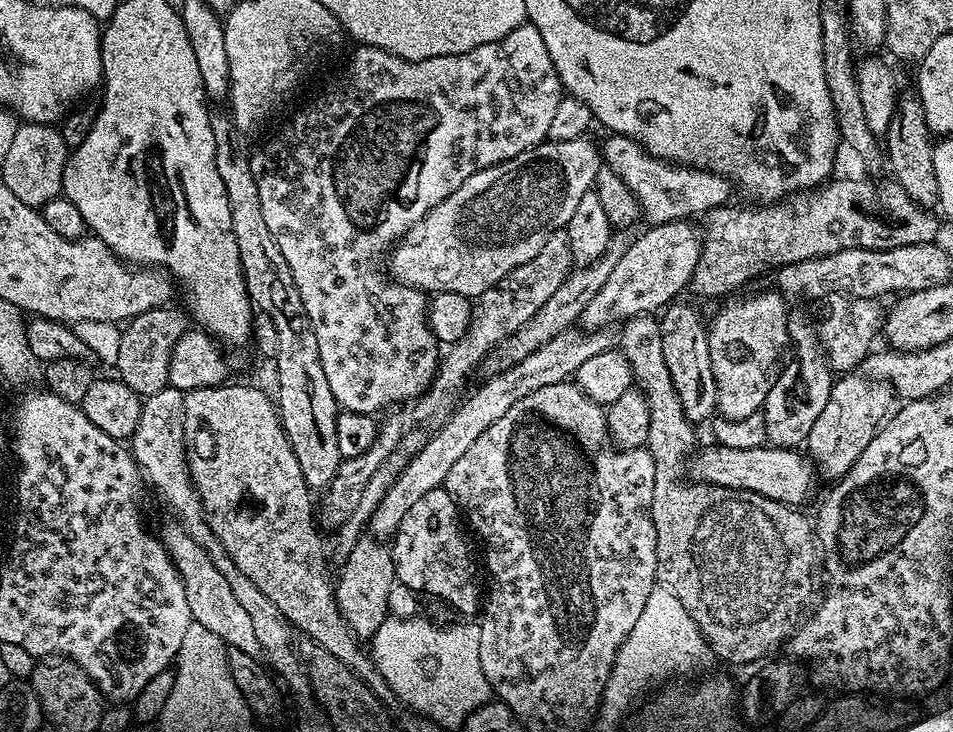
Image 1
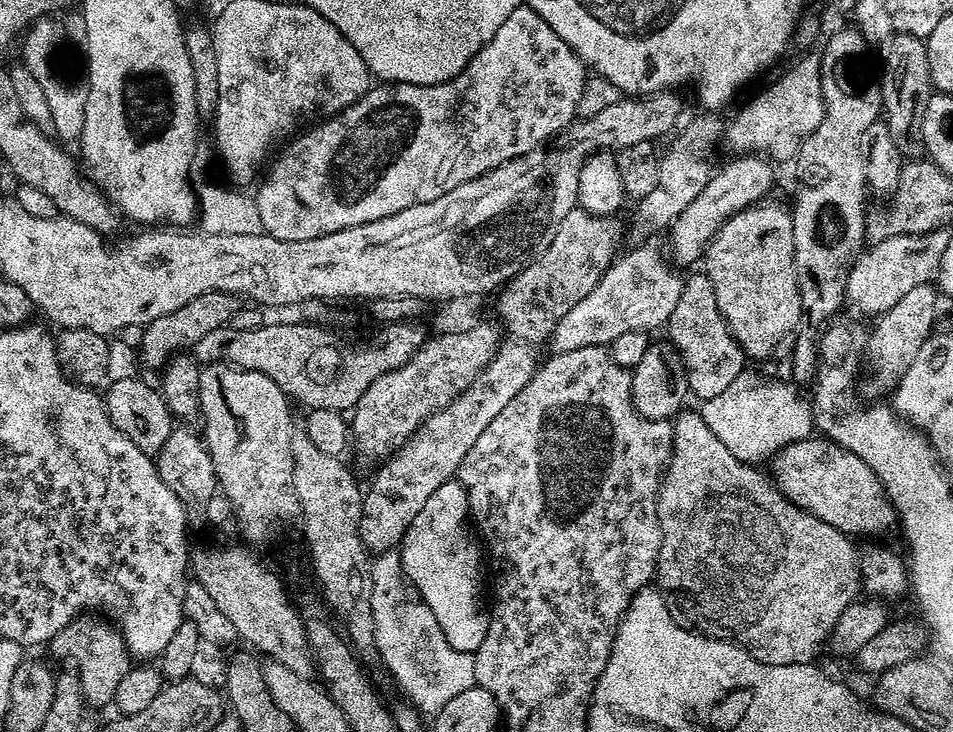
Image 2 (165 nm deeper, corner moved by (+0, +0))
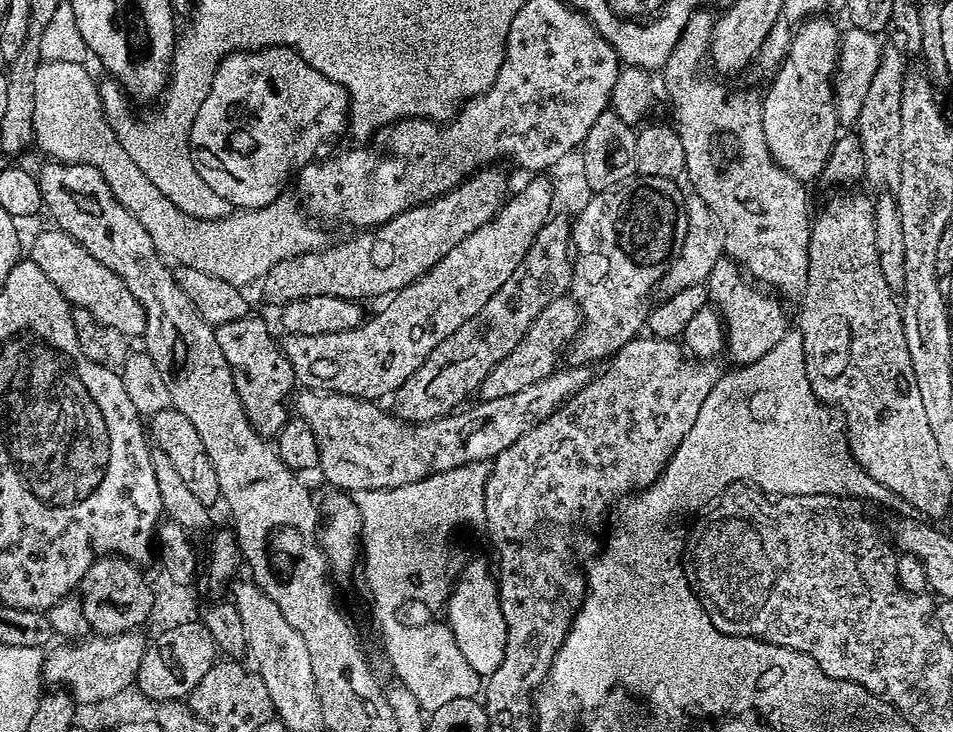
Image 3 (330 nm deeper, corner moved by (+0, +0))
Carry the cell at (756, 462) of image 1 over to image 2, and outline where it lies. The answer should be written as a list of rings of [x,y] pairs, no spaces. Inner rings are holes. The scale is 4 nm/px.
[[[820,434],[811,435],[808,437],[805,435],[792,444],[786,445],[771,457],[770,476],[782,495],[802,510],[822,518],[822,522],[830,522],[830,526],[846,533],[849,538],[880,536],[883,532],[890,531],[892,527],[895,529],[898,524],[896,509],[893,508],[892,501],[889,500],[888,493],[885,492],[882,482],[874,474],[874,470],[870,470],[870,466],[866,466],[866,462],[862,462],[858,454],[850,454],[850,450],[838,446],[833,440]]]

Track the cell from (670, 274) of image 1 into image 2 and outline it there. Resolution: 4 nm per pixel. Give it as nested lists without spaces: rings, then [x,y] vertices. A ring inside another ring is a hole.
[[[736,154],[724,165],[719,165],[718,171],[708,180],[708,185],[682,210],[680,217],[670,226],[672,232],[672,252],[670,256],[677,265],[692,264],[703,257],[708,243],[715,238],[718,230],[723,226],[733,212],[741,212],[743,208],[761,203],[764,196],[772,188],[772,168],[763,156],[755,154]],[[772,167],[772,168],[771,168]],[[676,260],[677,261],[676,261]],[[680,263],[680,264],[679,264]]]

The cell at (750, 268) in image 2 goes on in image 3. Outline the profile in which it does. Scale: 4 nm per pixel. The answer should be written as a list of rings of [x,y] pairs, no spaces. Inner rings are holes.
[[[697,10],[662,69],[664,88],[672,99],[670,120],[686,154],[686,180],[718,218],[724,231],[724,256],[736,261],[753,281],[796,302],[808,281],[812,225],[807,187],[773,160],[762,130],[761,97],[752,92],[727,92],[715,80],[708,65],[713,23],[713,13]]]

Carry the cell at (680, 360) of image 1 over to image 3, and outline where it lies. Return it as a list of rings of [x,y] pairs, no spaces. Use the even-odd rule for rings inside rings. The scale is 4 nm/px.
[[[721,258],[714,262],[706,287],[709,301],[724,322],[726,356],[733,360],[733,365],[743,366],[758,362],[762,354],[770,354],[770,350],[774,350],[774,346],[778,346],[778,342],[782,342],[782,338],[790,331],[788,316],[779,304],[781,301],[771,291],[753,283],[736,261]]]

